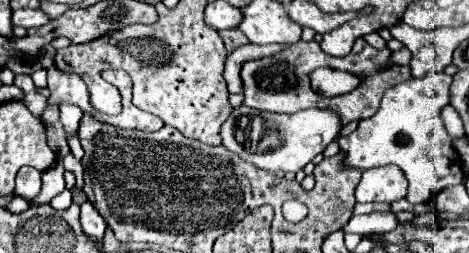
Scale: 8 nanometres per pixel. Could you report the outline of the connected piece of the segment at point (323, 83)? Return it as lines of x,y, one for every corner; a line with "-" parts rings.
319,68
310,75
312,88
326,97
342,96
352,92
358,84
360,78
350,74
350,72
342,72
342,70
334,70
334,68

